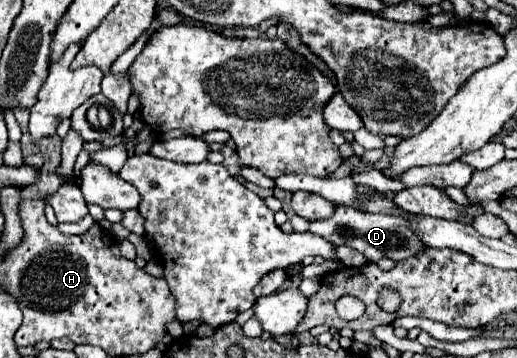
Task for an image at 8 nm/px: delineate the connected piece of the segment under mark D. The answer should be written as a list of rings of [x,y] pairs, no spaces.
[[[336,206],[334,216],[326,218],[326,220],[310,222],[310,232],[326,238],[328,242],[332,242],[336,246],[344,244],[344,246],[356,248],[358,252],[362,252],[368,258],[368,262],[378,262],[382,258],[402,260],[410,254],[418,254],[418,250],[424,248],[418,242],[418,238],[414,238],[414,234],[410,234],[410,226],[406,226],[406,222],[402,222],[402,218],[390,218],[390,214],[368,214],[368,212],[354,210],[350,206]]]

